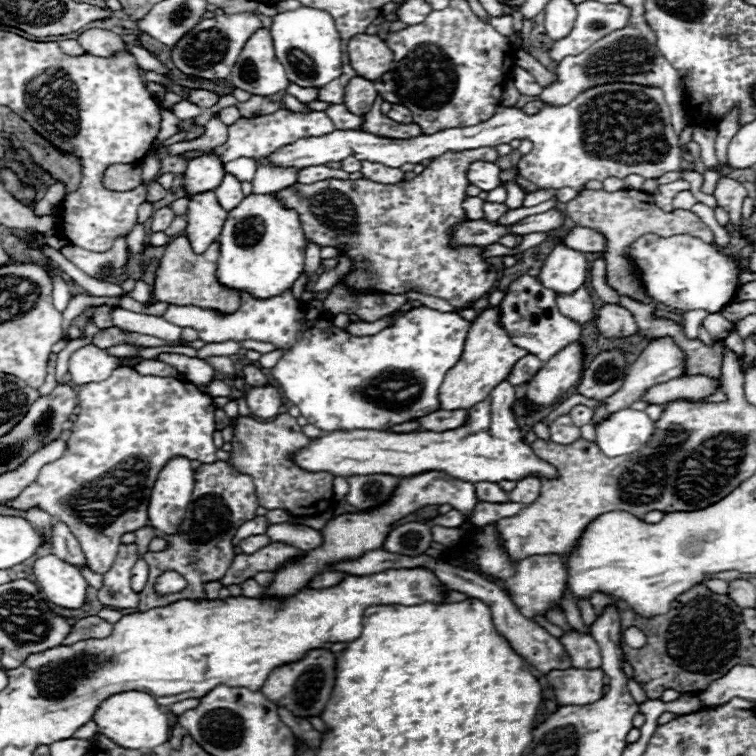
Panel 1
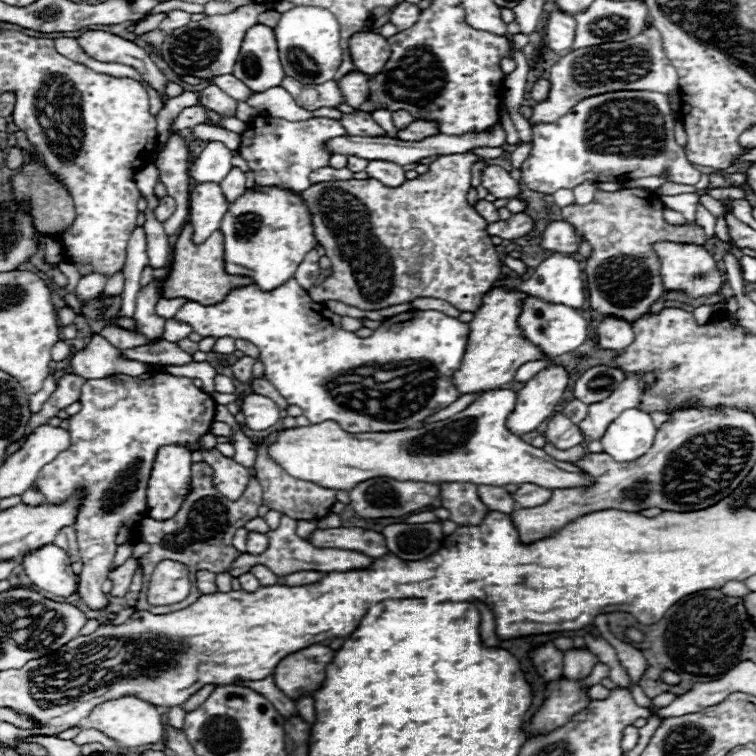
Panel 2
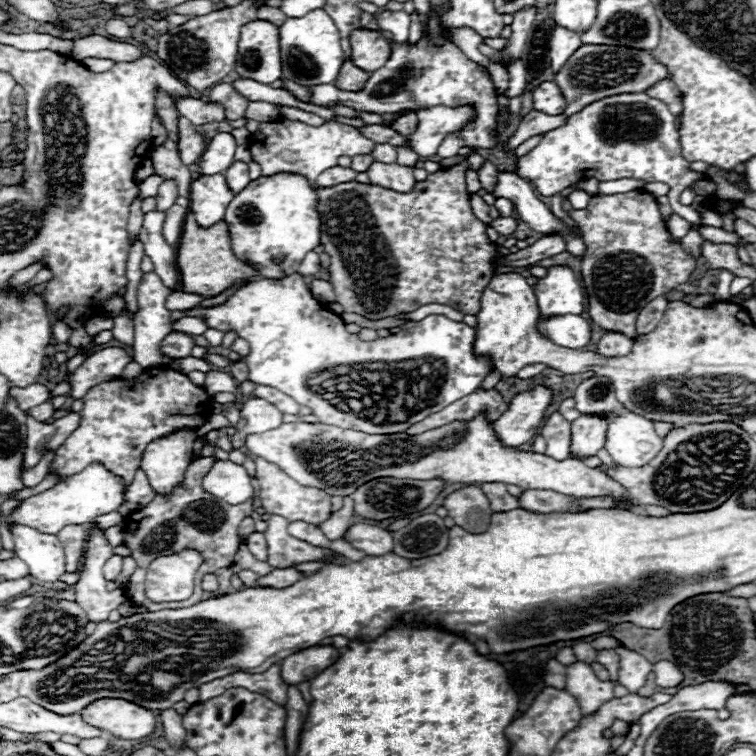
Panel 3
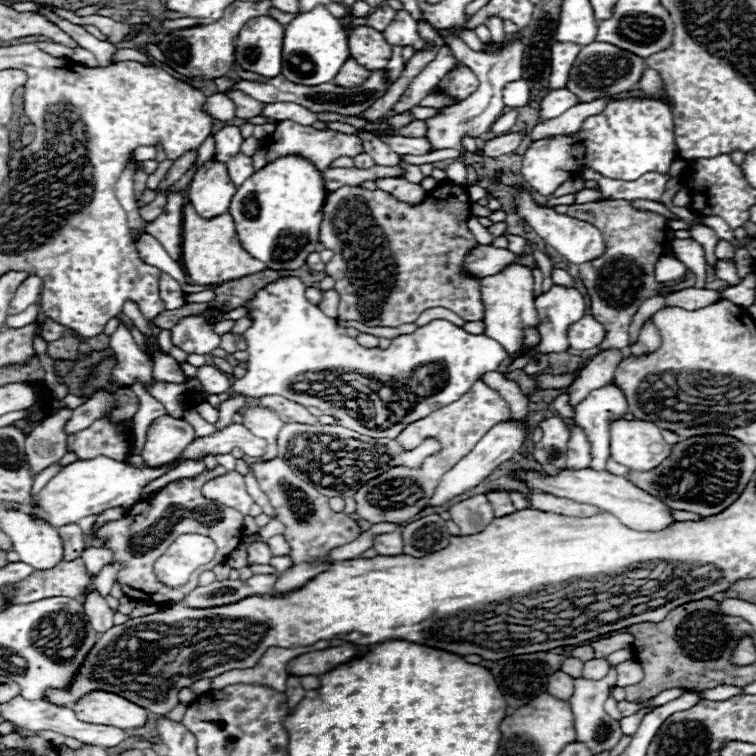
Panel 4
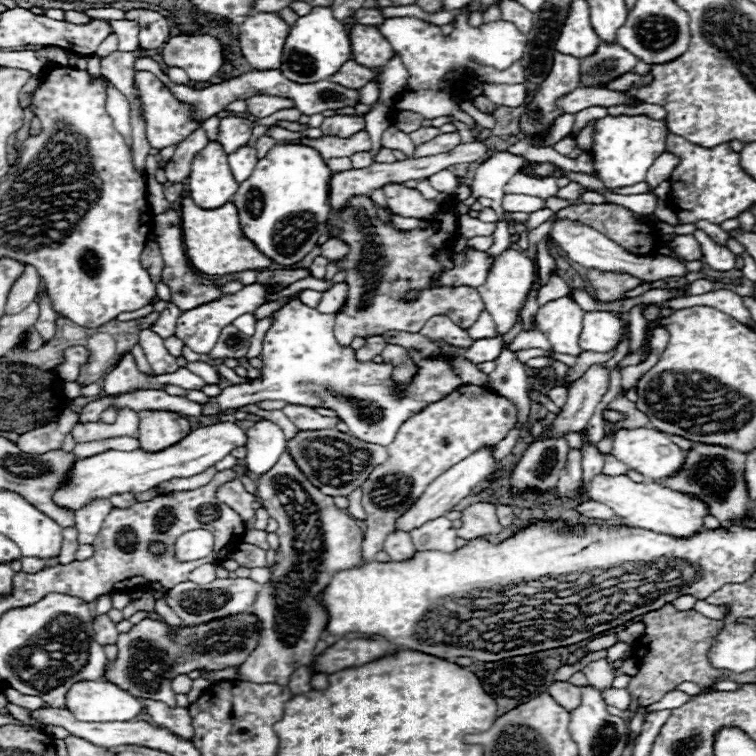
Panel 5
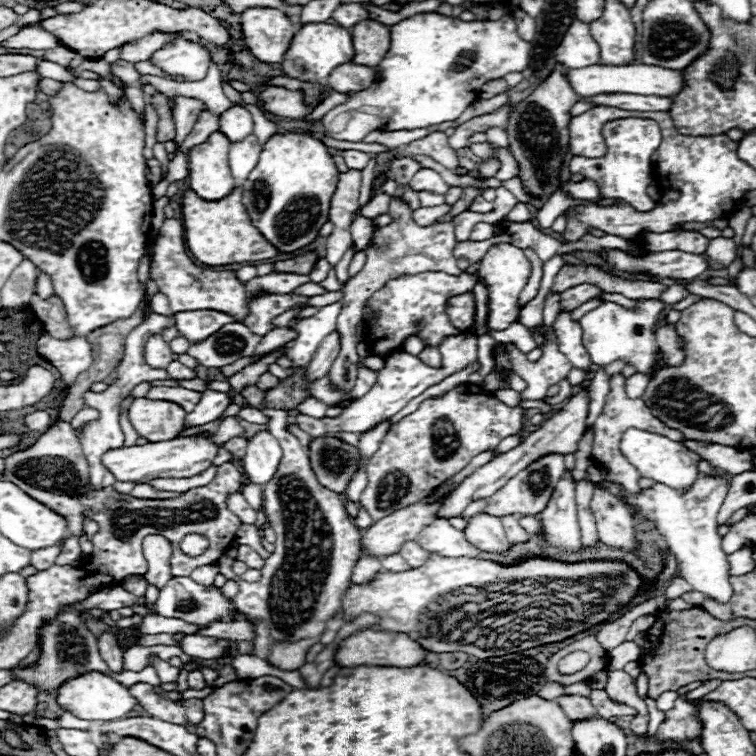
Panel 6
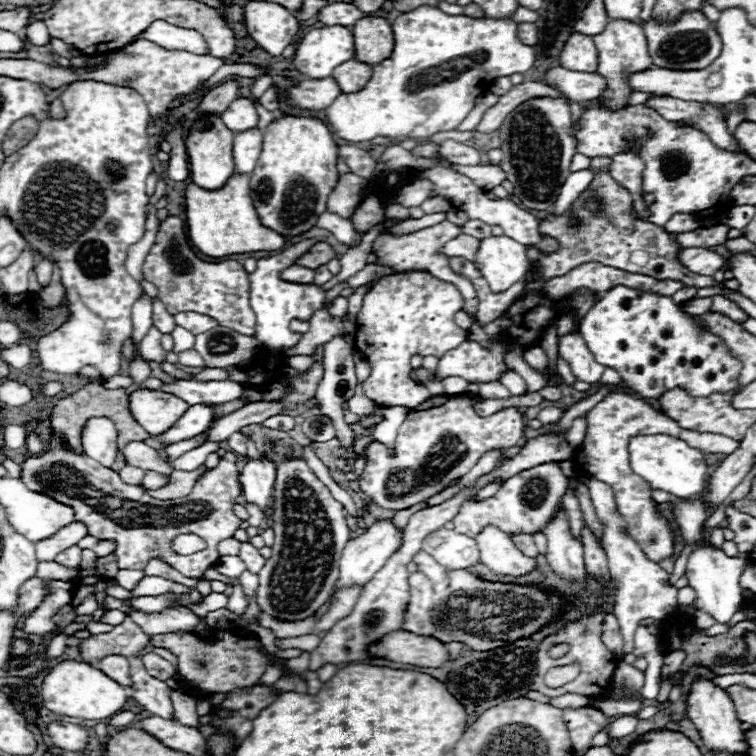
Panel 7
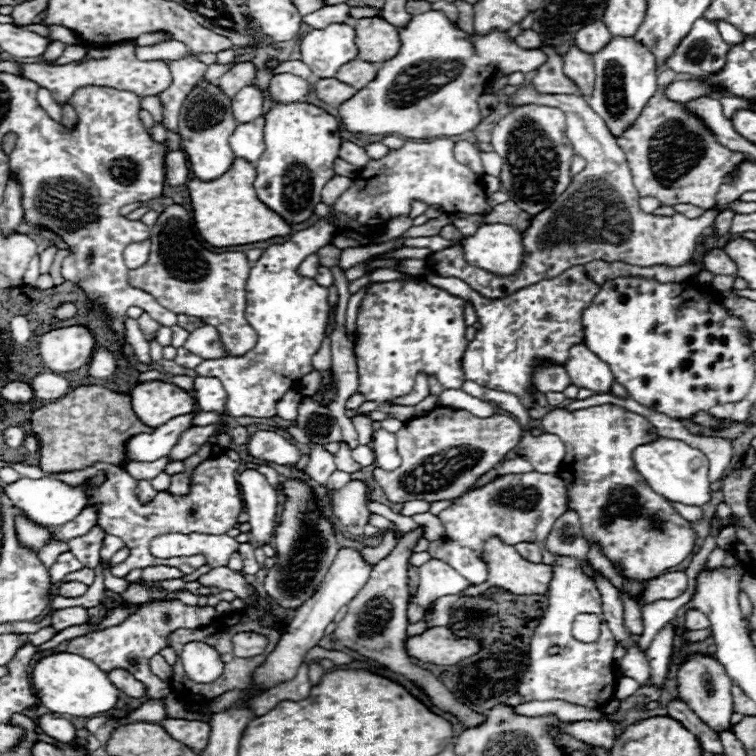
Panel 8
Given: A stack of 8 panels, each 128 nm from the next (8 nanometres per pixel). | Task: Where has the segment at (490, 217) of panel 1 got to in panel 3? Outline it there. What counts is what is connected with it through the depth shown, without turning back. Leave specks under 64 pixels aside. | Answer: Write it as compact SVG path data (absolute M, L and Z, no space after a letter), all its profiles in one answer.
M472 194L470 196L470 204L472 204L472 212L476 214L476 218L480 218L482 222L492 222L492 218L488 216L488 204L482 200L482 196L478 196L478 194Z

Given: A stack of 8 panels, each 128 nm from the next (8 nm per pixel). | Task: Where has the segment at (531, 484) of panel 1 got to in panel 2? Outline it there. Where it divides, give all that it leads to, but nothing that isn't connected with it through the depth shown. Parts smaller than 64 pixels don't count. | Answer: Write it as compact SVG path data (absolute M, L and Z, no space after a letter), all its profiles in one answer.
M520 486L512 498L518 506L522 508L534 508L534 506L540 506L540 504L546 504L552 496L552 490L540 490L536 486Z

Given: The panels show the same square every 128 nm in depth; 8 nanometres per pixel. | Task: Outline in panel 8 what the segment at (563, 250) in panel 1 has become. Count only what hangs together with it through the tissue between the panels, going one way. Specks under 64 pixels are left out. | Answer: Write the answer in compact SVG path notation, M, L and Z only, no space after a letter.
M576 344L570 350L570 358L564 364L570 380L578 388L588 388L592 392L610 392L614 376L610 366L604 364L596 354L592 354L584 344Z

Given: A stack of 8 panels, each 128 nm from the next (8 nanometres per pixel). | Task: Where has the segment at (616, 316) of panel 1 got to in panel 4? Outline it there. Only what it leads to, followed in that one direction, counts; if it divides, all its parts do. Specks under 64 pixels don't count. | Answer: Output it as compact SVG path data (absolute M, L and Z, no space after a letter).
M606 350L602 354L596 354L592 358L592 362L580 372L580 376L568 388L570 406L576 408L592 390L612 384L614 382L614 370L616 370L618 362L620 362L618 350Z

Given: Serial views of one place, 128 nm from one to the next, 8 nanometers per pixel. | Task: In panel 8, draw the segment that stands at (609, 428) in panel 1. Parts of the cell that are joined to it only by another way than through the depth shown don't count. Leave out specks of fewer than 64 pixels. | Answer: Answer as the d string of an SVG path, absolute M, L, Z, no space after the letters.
M662 438L650 444L638 446L632 458L636 462L636 470L652 486L652 490L662 494L664 498L686 504L686 506L704 506L712 500L712 488L708 480L710 462L698 448L692 448L682 440Z

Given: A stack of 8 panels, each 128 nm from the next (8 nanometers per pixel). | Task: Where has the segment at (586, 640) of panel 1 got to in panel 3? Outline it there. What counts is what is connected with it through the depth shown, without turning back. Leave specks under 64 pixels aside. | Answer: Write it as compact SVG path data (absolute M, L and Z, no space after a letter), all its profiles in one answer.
M584 662L566 668L566 690L578 700L582 718L592 716L604 702L614 698L614 682L598 680L590 664Z

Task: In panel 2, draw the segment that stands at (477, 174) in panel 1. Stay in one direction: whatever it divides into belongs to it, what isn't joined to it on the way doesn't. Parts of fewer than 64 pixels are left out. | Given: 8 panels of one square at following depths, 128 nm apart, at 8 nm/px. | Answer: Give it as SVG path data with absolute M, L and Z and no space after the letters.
M488 166L482 174L482 186L496 198L518 198L520 184L510 176L508 170L500 166Z

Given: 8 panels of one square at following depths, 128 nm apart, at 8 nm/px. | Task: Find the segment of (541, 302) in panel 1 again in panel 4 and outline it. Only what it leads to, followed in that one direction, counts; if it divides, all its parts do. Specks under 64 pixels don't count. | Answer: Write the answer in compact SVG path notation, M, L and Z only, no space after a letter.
M592 314L582 316L570 330L568 330L568 342L574 350L590 350L596 348L606 336L604 324L596 322Z

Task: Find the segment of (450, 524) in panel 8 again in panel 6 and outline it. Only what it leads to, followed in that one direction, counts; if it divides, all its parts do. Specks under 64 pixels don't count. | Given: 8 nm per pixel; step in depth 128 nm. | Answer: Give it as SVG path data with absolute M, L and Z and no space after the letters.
M548 454L548 456L532 462L526 470L516 474L516 478L508 480L508 484L502 486L494 496L490 496L490 502L484 510L484 514L492 514L492 516L506 516L506 514L536 516L536 514L540 514L546 508L558 480L564 472L566 472L564 458L558 456L558 454Z

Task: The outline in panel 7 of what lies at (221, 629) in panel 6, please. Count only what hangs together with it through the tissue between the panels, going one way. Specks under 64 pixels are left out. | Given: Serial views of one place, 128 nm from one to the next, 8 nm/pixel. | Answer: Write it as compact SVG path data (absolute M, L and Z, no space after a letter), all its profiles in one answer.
M306 634L294 638L278 639L277 646L281 650L296 648L302 651L312 652L319 645L321 638L315 634Z

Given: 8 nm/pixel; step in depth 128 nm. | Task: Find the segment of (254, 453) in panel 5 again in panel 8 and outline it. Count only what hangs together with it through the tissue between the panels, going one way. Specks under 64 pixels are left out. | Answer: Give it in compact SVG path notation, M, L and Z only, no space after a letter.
M244 470L242 474L238 474L236 480L242 490L244 510L250 516L248 524L252 526L252 540L258 546L272 544L278 512L278 492L256 470Z

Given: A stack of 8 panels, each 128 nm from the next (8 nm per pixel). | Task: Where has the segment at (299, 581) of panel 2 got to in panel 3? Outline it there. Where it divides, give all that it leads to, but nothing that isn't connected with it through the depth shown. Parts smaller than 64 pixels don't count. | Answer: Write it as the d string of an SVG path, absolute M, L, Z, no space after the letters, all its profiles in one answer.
M272 570L270 574L266 574L266 576L260 576L258 580L256 580L256 586L260 586L260 588L286 588L286 586L292 586L294 582L298 582L302 578L302 574L300 572L296 572L296 570Z

